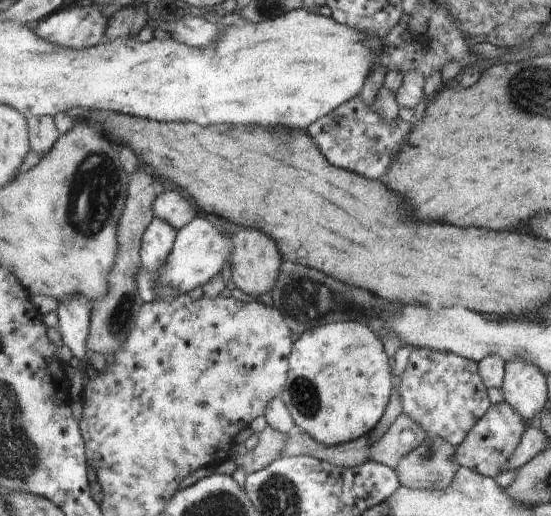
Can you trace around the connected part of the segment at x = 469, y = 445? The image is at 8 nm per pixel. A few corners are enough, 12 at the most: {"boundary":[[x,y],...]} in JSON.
{"boundary":[[506,400],[456,446],[460,465],[494,478],[526,431]]}

